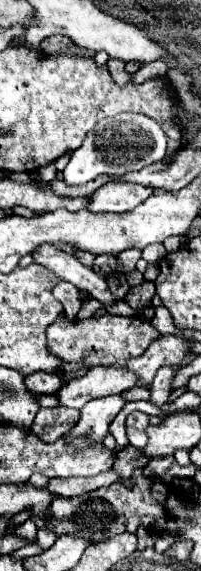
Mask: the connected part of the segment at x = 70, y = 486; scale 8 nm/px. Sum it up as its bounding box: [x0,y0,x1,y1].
[45,469,133,497]

